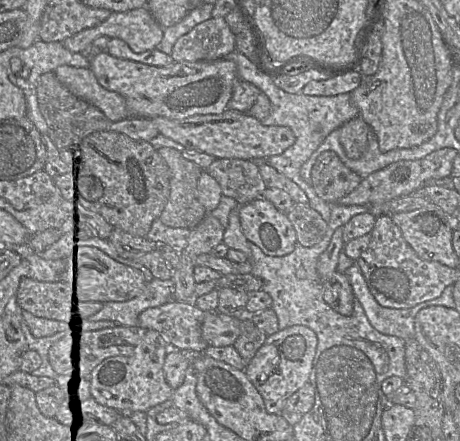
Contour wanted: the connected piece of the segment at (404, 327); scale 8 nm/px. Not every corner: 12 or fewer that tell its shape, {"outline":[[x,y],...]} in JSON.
{"outline":[[356,261],[344,274],[372,327],[403,340],[415,338],[416,314],[443,295],[409,309],[381,306]]}

